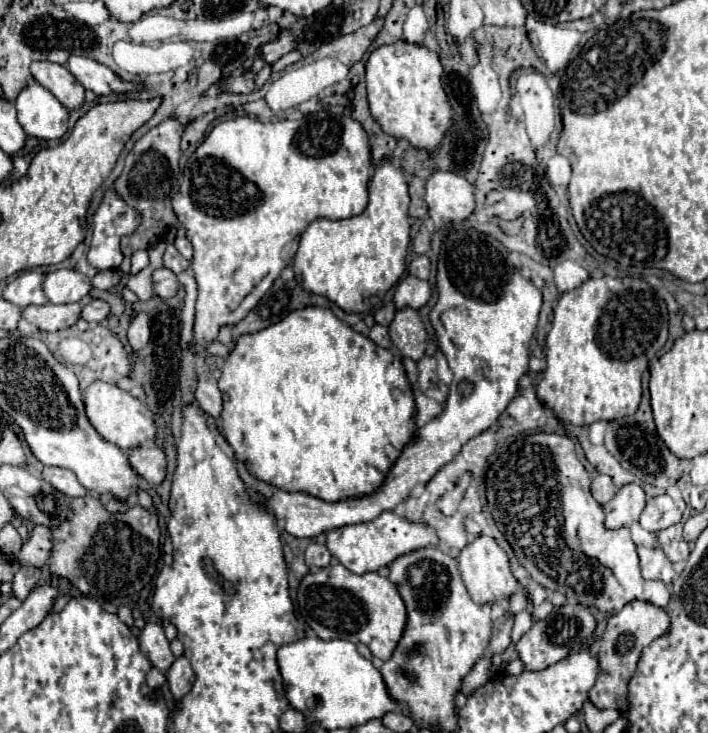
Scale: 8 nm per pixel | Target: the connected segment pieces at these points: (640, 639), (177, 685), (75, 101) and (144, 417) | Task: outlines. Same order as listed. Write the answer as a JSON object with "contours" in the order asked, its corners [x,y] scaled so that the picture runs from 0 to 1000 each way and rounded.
{"contours":[[[[891,820],[886,823],[874,836],[869,836],[860,847],[857,847],[857,858],[852,864],[846,888],[843,888],[843,899],[846,899],[846,921],[843,929],[838,935],[838,940],[832,943],[832,956],[843,965],[843,967],[871,967],[877,973],[883,973],[888,967],[888,929],[891,921],[897,918],[900,902],[905,888],[922,877],[925,872],[942,866],[948,855],[945,839],[911,820]]],[[[261,896],[247,899],[247,905],[236,915],[236,935],[247,954],[256,954],[258,948],[264,948],[264,943],[273,937],[273,926],[275,924],[273,924],[270,905]]],[[[49,83],[44,89],[47,105],[72,124],[97,151],[114,149],[120,138],[120,121],[117,116],[95,97],[95,91],[72,86],[72,83]]],[[[134,520],[117,533],[117,539],[120,539],[120,558],[129,580],[148,602],[165,607],[171,615],[179,618],[185,615],[185,610],[199,610],[202,604],[213,604],[219,599],[222,593],[219,563],[202,547],[191,544],[179,533],[148,520]]]]}

